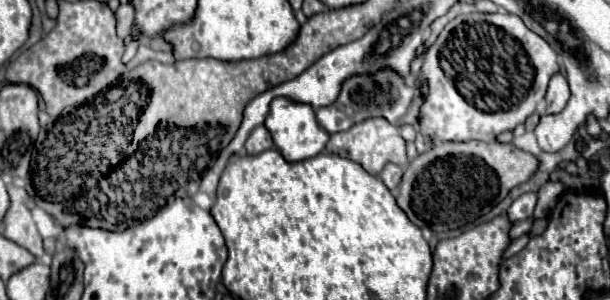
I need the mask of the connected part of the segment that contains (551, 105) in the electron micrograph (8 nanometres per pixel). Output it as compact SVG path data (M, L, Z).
M556 73L550 79L550 87L546 93L546 115L556 115L558 111L562 111L562 107L566 107L568 99L570 99L568 83L566 83L564 75Z

